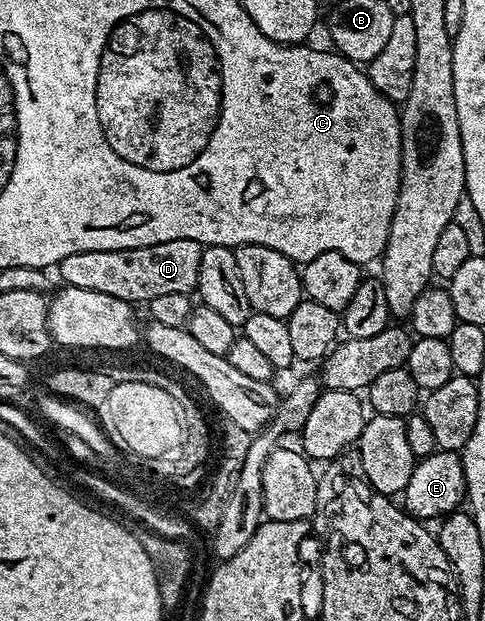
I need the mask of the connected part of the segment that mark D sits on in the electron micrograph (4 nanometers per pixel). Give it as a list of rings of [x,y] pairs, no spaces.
[[[190,239],[163,241],[159,245],[143,245],[114,251],[71,253],[60,263],[61,283],[78,289],[91,289],[108,296],[122,298],[130,304],[144,304],[163,293],[196,292],[202,244]]]

